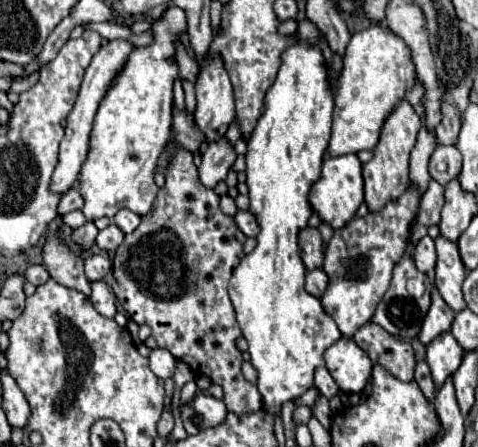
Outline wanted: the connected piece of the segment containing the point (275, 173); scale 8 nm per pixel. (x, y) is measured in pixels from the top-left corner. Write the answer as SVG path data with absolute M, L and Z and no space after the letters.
M307 17L299 21L295 43L281 53L281 67L275 83L269 87L265 95L265 109L259 117L249 141L247 141L247 187L251 199L251 213L257 217L261 225L261 233L257 235L257 247L249 253L241 265L233 271L229 281L229 297L237 311L237 321L241 325L243 337L249 343L251 363L259 373L259 393L263 397L263 411L273 417L281 413L285 401L293 401L303 395L309 387L313 387L313 371L321 365L323 353L329 345L341 339L341 333L335 321L323 311L321 301L305 291L305 265L299 257L297 233L303 229L313 213L309 205L309 189L313 181L317 181L321 173L321 161L327 153L329 137L331 137L331 113L333 113L333 91L329 85L327 63L323 59L319 39L319 27Z

